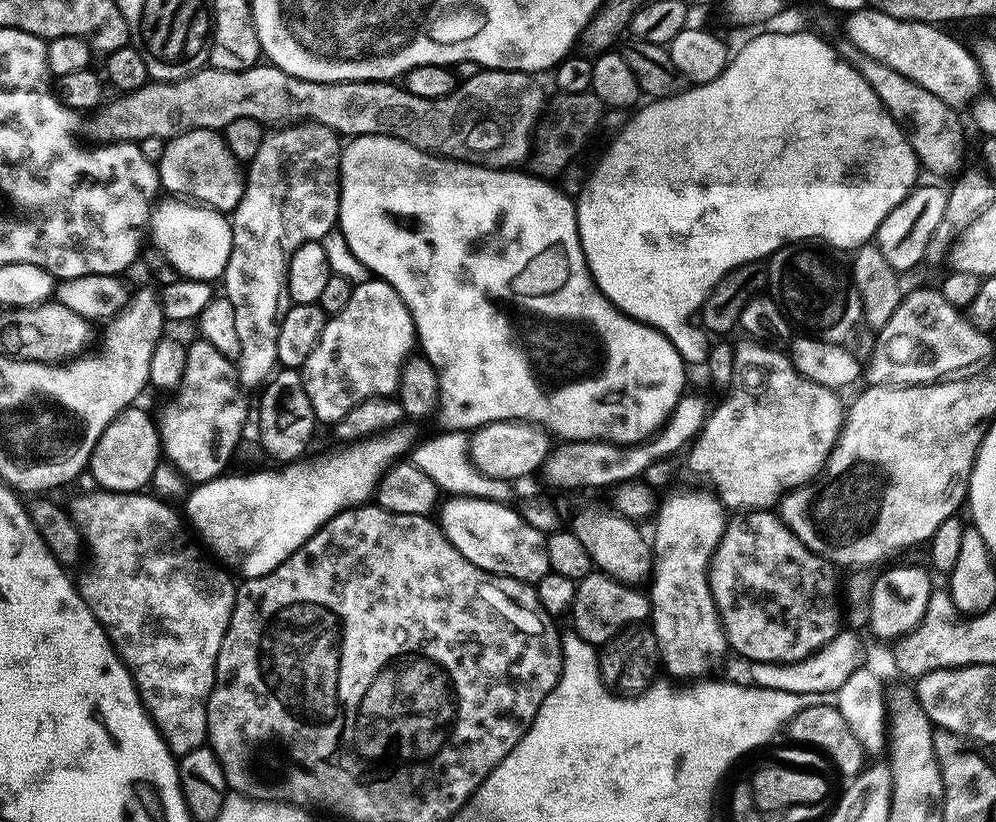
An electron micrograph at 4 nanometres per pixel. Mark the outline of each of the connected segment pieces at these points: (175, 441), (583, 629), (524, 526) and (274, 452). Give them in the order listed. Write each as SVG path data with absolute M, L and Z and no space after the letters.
M196 338L187 349L186 370L175 393L176 405L164 421L159 421L158 431L163 455L172 459L173 466L192 482L205 482L217 479L231 462L244 432L248 410L242 400L235 363L203 338Z
M594 570L576 585L574 602L570 617L575 635L582 637L588 644L603 646L621 632L647 621L650 616L650 596L647 591L639 592L636 586L618 580L606 572Z
M449 495L446 500L438 508L439 526L444 537L467 560L474 562L474 566L497 578L507 578L512 582L525 580L528 586L535 586L548 573L545 533L529 524L523 515L519 516L510 508L512 506L476 496Z
M280 368L272 373L260 394L261 444L279 462L299 461L318 427L314 406L310 406L310 394L306 394L303 375L295 368Z

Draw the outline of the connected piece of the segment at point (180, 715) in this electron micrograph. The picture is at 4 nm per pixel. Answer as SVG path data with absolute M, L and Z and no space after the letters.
M95 490L96 492L92 492L89 496L84 496L81 498L80 501L76 504L76 512L74 511L74 519L77 524L80 526L80 532L83 534L87 545L90 547L90 556L92 552L92 573L89 574L88 577L85 578L84 584L81 583L79 585L80 589L80 597L87 602L90 606L90 610L93 614L96 615L98 618L98 622L104 628L108 629L108 636L112 640L112 644L116 648L116 653L119 654L120 659L123 660L124 665L128 667L128 672L132 675L132 680L136 683L136 689L140 692L140 700L144 704L144 708L147 710L148 715L152 717L152 720L156 724L156 729L160 731L160 736L163 737L165 742L168 744L168 748L172 751L173 756L179 758L181 756L185 756L186 754L190 754L190 750L194 750L195 748L203 748L205 747L207 738L208 738L208 695L212 692L212 687L214 686L215 682L215 663L218 660L218 650L221 649L223 635L226 634L227 627L230 625L230 618L231 618L231 611L234 610L235 606L235 594L237 588L237 581L232 581L230 577L227 576L229 573L225 571L223 567L215 568L214 565L211 564L210 561L207 560L206 557L200 553L201 545L197 543L195 539L194 541L188 537L189 529L186 527L185 521L182 519L180 521L180 516L178 513L175 512L174 509L171 508L168 504L163 504L160 500L155 500L152 496L144 496L145 494L141 494L140 492L110 492L107 490Z

